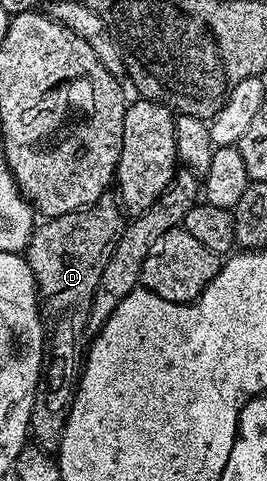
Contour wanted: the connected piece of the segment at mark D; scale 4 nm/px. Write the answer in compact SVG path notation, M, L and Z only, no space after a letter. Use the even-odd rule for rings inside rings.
M104 198L79 212L54 216L43 223L40 229L33 231L26 249L26 259L42 301L48 355L42 373L46 386L36 389L30 436L35 447L52 454L60 447L62 430L66 426L66 418L70 418L76 397L82 371L82 345L88 332L90 306L98 290L98 278L102 278L102 270L106 270L110 254L114 254L114 246L118 246L124 234L126 216L119 203L111 204L108 198Z

